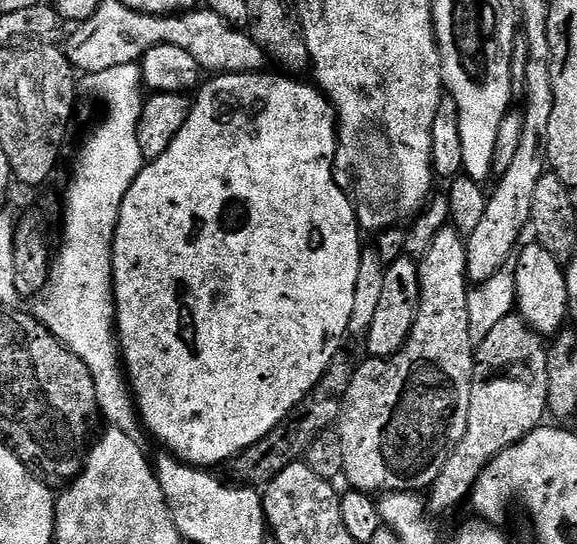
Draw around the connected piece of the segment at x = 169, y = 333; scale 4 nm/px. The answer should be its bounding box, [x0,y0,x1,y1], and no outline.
[111,73,364,469]

